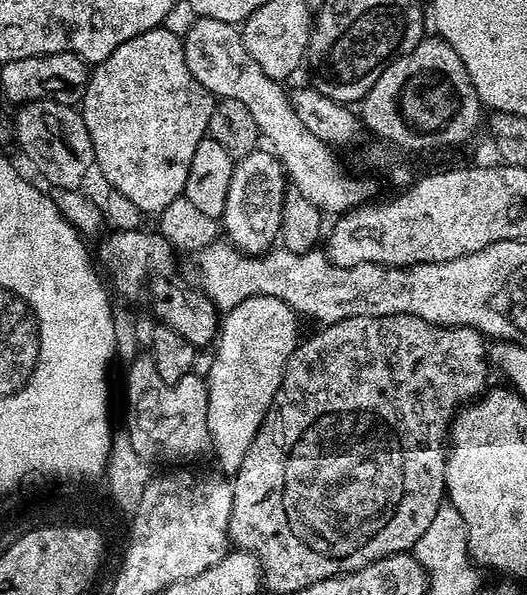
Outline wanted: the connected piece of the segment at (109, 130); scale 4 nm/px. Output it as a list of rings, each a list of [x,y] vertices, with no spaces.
[[[161,26],[148,29],[128,41],[124,41],[124,45],[116,48],[103,63],[97,64],[91,70],[90,80],[80,104],[82,120],[84,125],[88,125],[88,137],[92,137],[94,167],[96,171],[99,171],[106,178],[107,184],[105,186],[124,193],[124,197],[128,197],[128,201],[133,201],[136,204],[136,209],[140,209],[144,213],[150,213],[150,211],[151,213],[160,212],[168,205],[172,205],[172,201],[183,198],[186,182],[188,181],[188,168],[192,165],[192,156],[196,154],[196,145],[200,145],[200,141],[207,138],[215,102],[215,96],[211,95],[208,89],[200,85],[200,82],[192,77],[192,72],[188,69],[188,63],[185,61],[183,36],[176,33],[168,33],[168,29]]]

